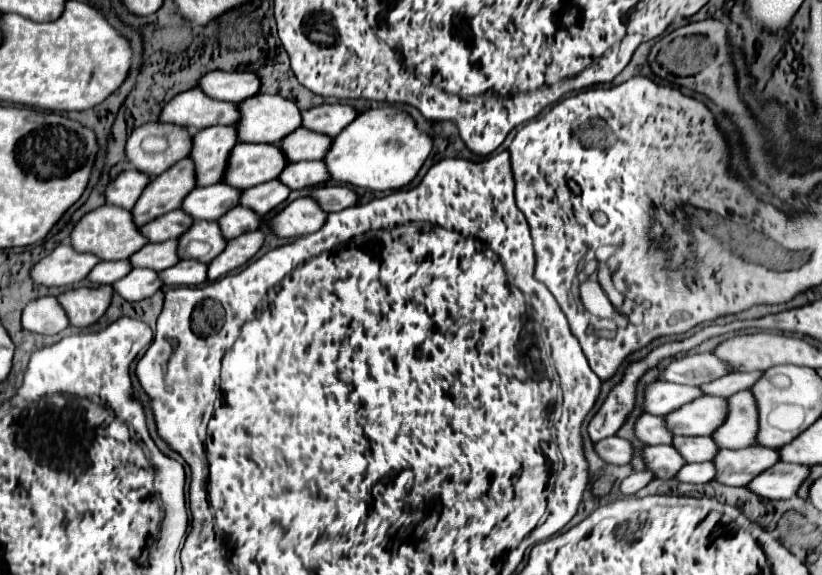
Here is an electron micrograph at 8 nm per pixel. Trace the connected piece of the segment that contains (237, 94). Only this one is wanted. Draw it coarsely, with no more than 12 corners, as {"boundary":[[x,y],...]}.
{"boundary":[[208,72],[198,88],[238,102],[260,90],[252,72]]}

